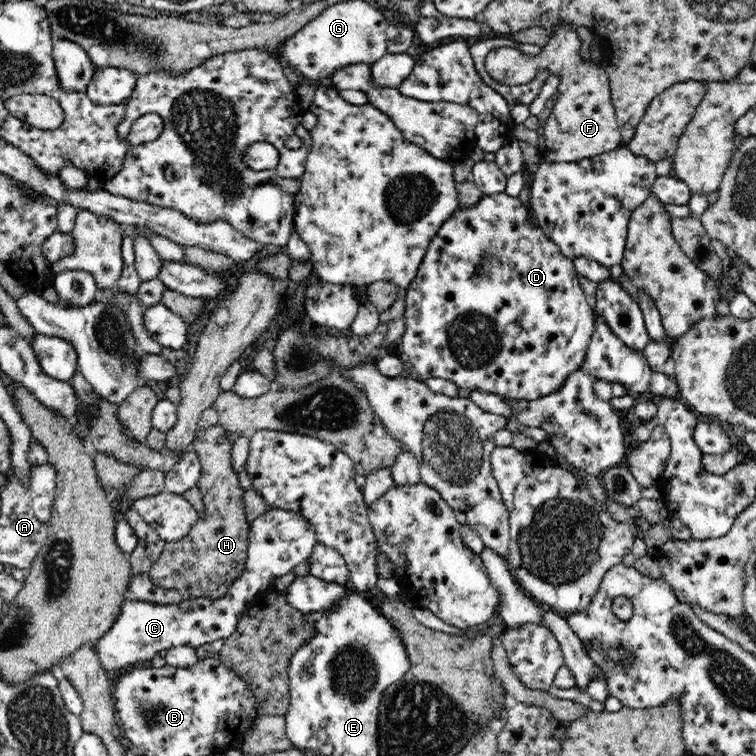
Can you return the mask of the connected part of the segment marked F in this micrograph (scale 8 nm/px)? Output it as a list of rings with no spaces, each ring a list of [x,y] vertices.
[[[560,23],[538,54],[540,68],[550,71],[550,74],[559,74],[561,78],[556,103],[543,124],[545,143],[540,149],[543,161],[579,161],[621,146],[622,137],[611,101],[609,76],[603,63],[595,65],[583,60],[580,51],[582,40],[572,30],[572,24]]]

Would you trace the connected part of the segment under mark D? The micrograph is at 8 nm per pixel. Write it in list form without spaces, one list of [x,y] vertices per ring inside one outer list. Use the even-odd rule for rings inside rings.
[[[505,192],[493,196],[485,195],[482,200],[473,204],[473,207],[456,209],[429,242],[417,275],[407,286],[403,315],[405,329],[399,341],[402,352],[409,358],[408,364],[421,375],[421,380],[430,377],[446,379],[457,384],[459,388],[489,392],[509,401],[536,401],[549,396],[552,392],[558,392],[558,388],[570,376],[570,372],[574,372],[576,368],[583,368],[586,348],[594,332],[594,309],[588,304],[586,294],[580,287],[573,259],[564,256],[560,247],[546,236],[537,223],[530,223],[528,216],[528,207],[518,197],[508,196]]]

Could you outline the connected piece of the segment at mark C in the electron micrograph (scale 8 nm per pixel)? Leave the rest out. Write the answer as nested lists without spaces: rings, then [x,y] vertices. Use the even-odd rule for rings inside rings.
[[[272,508],[251,522],[245,567],[222,598],[198,597],[168,605],[125,598],[112,628],[94,642],[95,653],[106,674],[111,676],[120,668],[148,662],[149,658],[174,646],[196,648],[232,636],[248,603],[263,593],[272,580],[292,572],[310,556],[317,535],[312,526],[312,542],[302,542],[308,523],[299,512]]]

